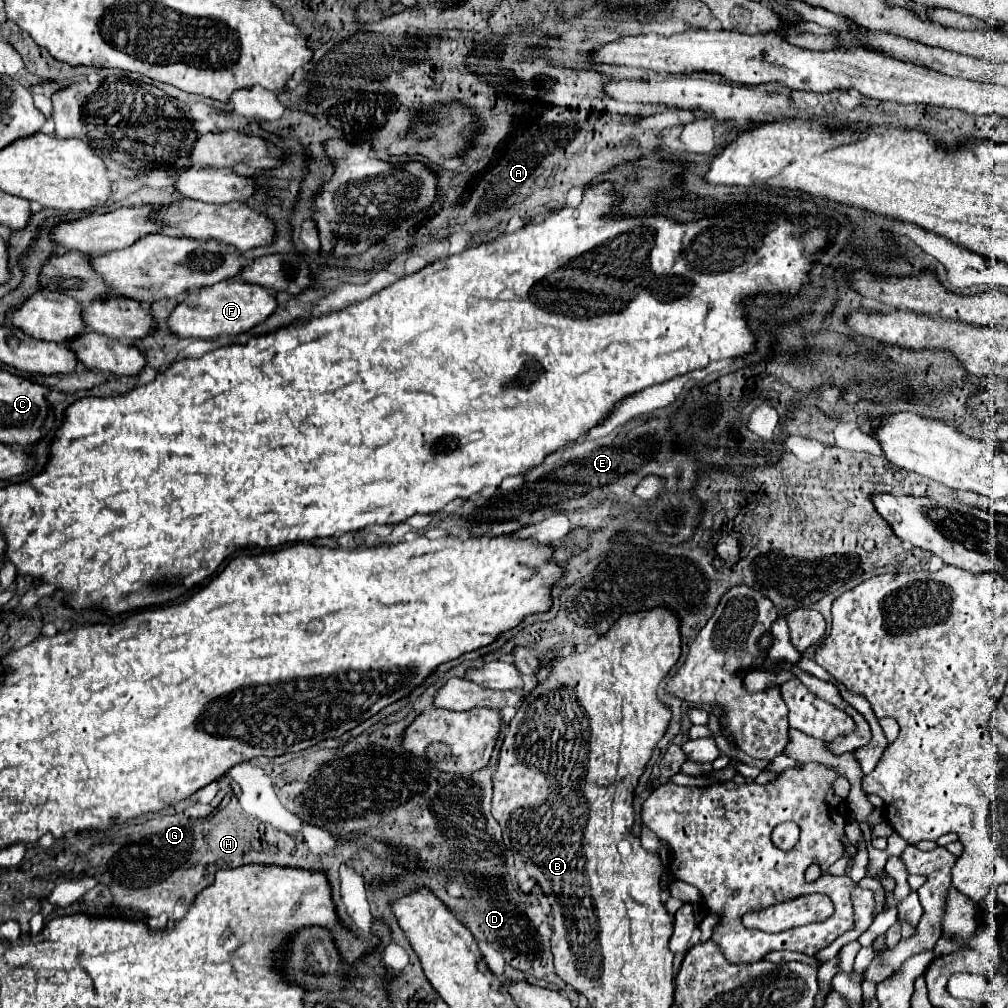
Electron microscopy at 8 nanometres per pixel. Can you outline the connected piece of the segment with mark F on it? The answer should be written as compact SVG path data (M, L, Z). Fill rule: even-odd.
M229 279L229 281L219 281L217 285L211 287L193 289L171 313L169 325L171 331L179 337L209 339L219 335L239 335L263 323L275 311L275 307L277 307L275 295L265 287L251 285L239 279Z

